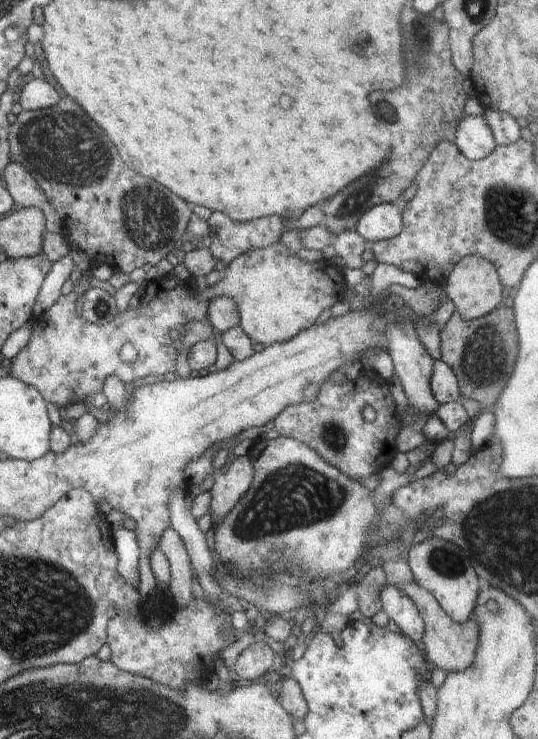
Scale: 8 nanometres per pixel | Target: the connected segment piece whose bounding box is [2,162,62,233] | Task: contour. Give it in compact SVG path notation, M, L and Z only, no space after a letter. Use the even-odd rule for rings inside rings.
M8 163L2 174L6 190L12 195L16 208L36 207L44 213L46 230L51 233L62 233L58 212L52 208L44 194L43 188L34 177L18 163Z

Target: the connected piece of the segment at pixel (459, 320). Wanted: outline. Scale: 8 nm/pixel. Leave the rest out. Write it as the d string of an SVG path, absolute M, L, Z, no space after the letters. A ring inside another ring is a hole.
M500 304L486 316L471 321L464 320L456 310L440 329L439 335L442 341L441 360L454 371L462 398L476 400L483 410L492 409L512 374L518 356L513 308Z

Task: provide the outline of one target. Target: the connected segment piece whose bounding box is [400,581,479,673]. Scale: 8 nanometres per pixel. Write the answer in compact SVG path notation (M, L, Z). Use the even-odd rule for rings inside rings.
M416 581L403 584L400 590L412 599L423 618L424 636L419 644L429 666L437 666L446 673L460 672L468 668L475 659L476 647L479 643L479 628L475 615L472 614L463 623L457 623L444 612L432 593L422 588Z

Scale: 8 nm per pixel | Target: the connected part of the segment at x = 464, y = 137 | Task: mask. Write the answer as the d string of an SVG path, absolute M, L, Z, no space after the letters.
M470 115L460 119L453 143L466 158L475 161L487 157L496 146L485 118Z

